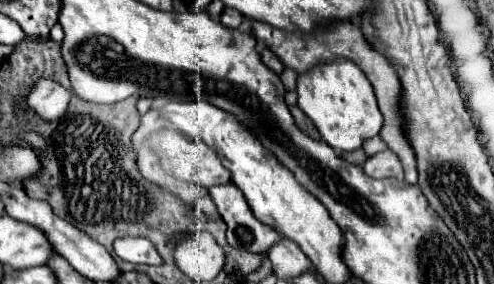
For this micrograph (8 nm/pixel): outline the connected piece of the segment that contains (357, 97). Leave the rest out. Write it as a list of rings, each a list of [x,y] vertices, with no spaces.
[[[337,59],[333,63],[323,63],[299,75],[297,79],[297,95],[299,107],[313,121],[323,141],[333,149],[355,151],[363,145],[363,141],[375,137],[383,127],[383,115],[377,107],[375,91],[361,69],[347,59]]]

